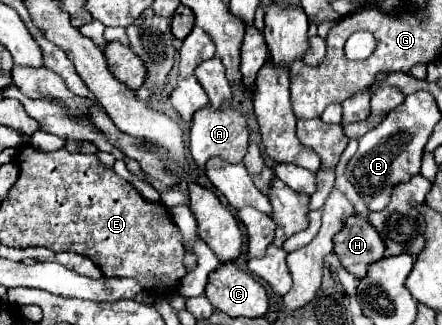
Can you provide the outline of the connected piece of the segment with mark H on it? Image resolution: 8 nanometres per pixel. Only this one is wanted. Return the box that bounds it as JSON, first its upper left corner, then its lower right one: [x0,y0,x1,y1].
[334,216,384,278]

